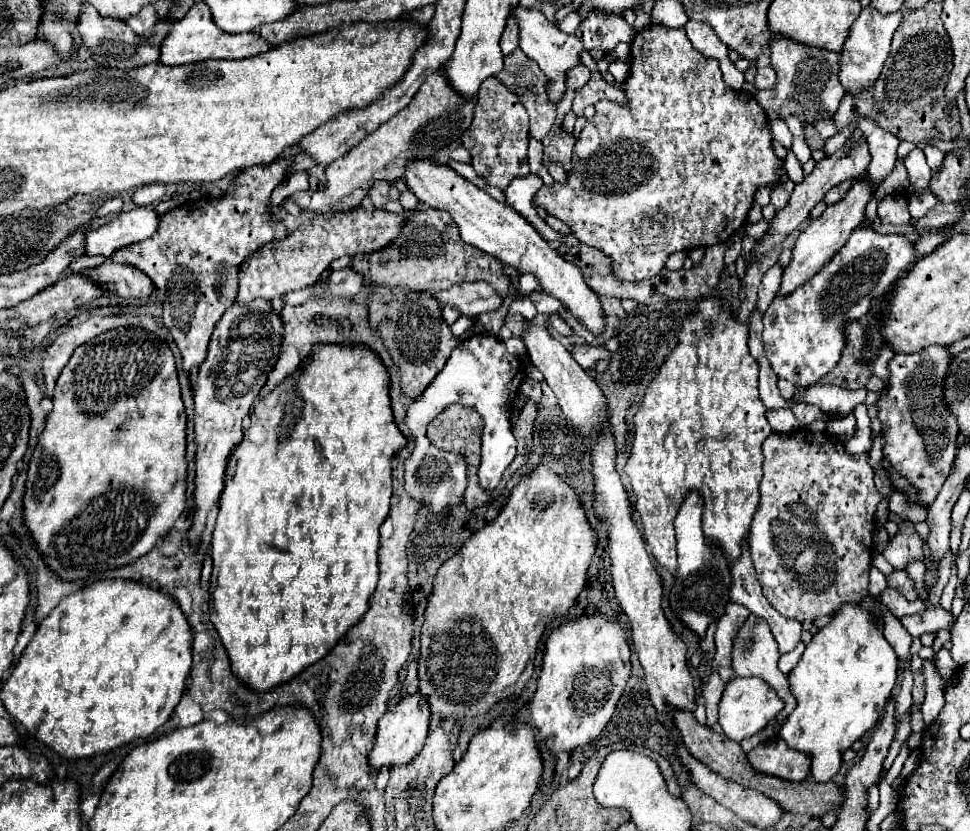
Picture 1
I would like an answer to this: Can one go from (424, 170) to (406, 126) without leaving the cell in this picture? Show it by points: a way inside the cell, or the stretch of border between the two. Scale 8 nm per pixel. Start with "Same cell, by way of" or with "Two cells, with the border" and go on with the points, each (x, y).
Two cells, with the border (404, 178), (405, 171), (408, 169), (410, 162), (431, 160)

